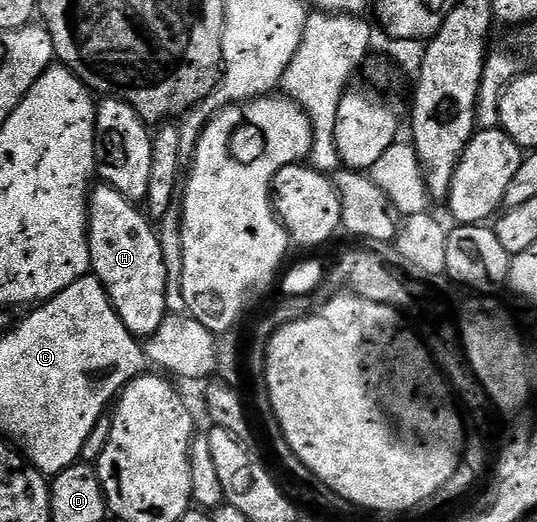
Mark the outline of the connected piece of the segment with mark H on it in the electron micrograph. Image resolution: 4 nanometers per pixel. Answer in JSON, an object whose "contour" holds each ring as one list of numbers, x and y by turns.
{"contour":[[93,185,88,196,88,251,92,261,91,273,106,288,108,299,112,301,122,324,137,339,146,340,158,330,162,320,168,315,166,263,162,260,162,244,157,227,150,221,149,215,137,203,122,196,118,188]]}

